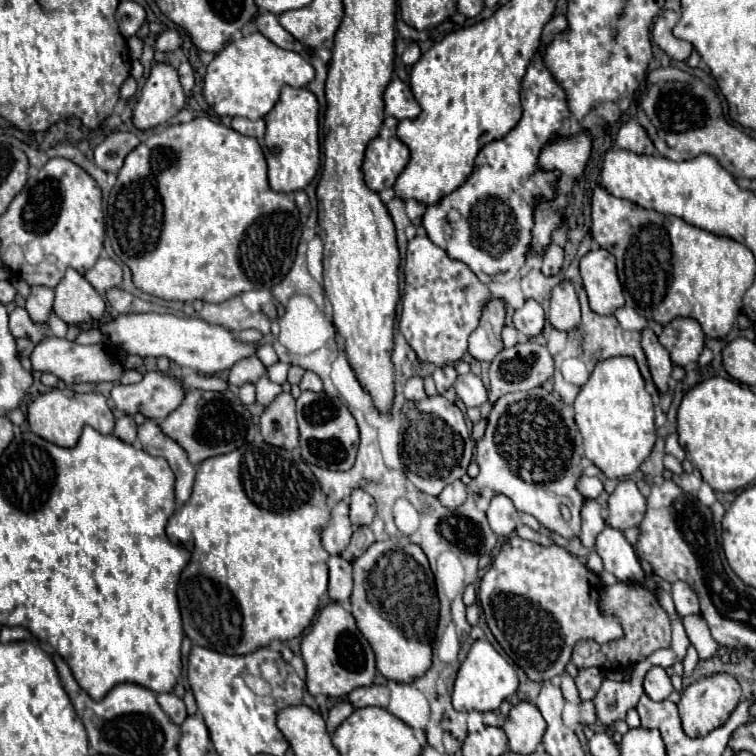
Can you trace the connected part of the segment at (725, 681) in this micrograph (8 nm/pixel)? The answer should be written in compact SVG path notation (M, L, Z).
M716 673L712 677L704 677L704 679L688 685L682 691L682 697L678 701L678 713L680 713L684 733L688 737L702 737L702 735L708 735L712 729L722 727L728 721L728 717L732 715L732 711L736 709L736 705L740 703L740 697L742 697L740 685L728 673Z

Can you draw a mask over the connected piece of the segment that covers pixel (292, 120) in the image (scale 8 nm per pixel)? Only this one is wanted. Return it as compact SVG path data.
M286 85L280 93L280 101L264 117L266 139L264 157L268 161L268 181L274 191L294 193L304 189L318 173L320 167L320 143L318 143L318 101L306 87L294 89Z

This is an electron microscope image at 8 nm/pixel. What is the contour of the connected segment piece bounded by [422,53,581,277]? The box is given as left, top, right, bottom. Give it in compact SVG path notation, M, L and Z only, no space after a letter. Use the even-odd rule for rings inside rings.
M536 53L528 65L528 73L522 79L520 97L522 97L522 119L516 123L516 127L506 137L484 145L474 159L474 169L470 177L456 191L452 191L434 205L428 205L422 219L422 225L430 241L442 247L450 259L466 263L470 271L474 271L478 277L506 273L510 269L510 263L522 263L522 259L526 257L526 241L530 241L530 225L534 225L534 221L530 221L530 213L534 211L540 199L554 197L556 179L560 176L558 171L542 171L538 167L538 153L542 151L542 145L546 145L546 141L550 141L554 135L574 135L581 129L568 109L566 91L548 71L548 67L544 65L544 57L540 53Z

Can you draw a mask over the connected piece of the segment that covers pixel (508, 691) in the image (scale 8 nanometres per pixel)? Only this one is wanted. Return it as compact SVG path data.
M478 639L472 643L472 649L464 663L460 665L456 683L454 683L454 693L452 693L452 703L456 711L494 711L500 707L502 701L506 701L510 695L514 695L518 689L518 675L514 667L486 641Z

